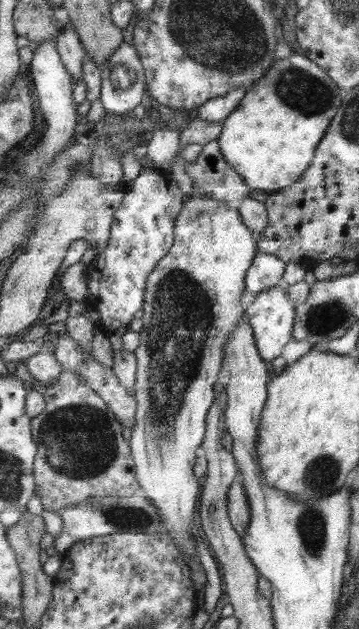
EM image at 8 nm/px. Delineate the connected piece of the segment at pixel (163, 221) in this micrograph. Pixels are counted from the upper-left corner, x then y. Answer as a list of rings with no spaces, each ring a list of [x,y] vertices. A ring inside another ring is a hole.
[[[142,168],[135,180],[130,182],[128,190],[122,193],[123,203],[116,210],[115,220],[108,249],[98,253],[94,260],[86,265],[86,280],[90,295],[87,305],[96,308],[100,314],[100,323],[106,333],[126,328],[134,312],[138,313],[142,304],[142,295],[147,286],[148,275],[155,270],[156,263],[166,255],[174,243],[175,220],[183,210],[182,194],[178,188],[160,186],[160,180],[148,180],[148,168]]]

